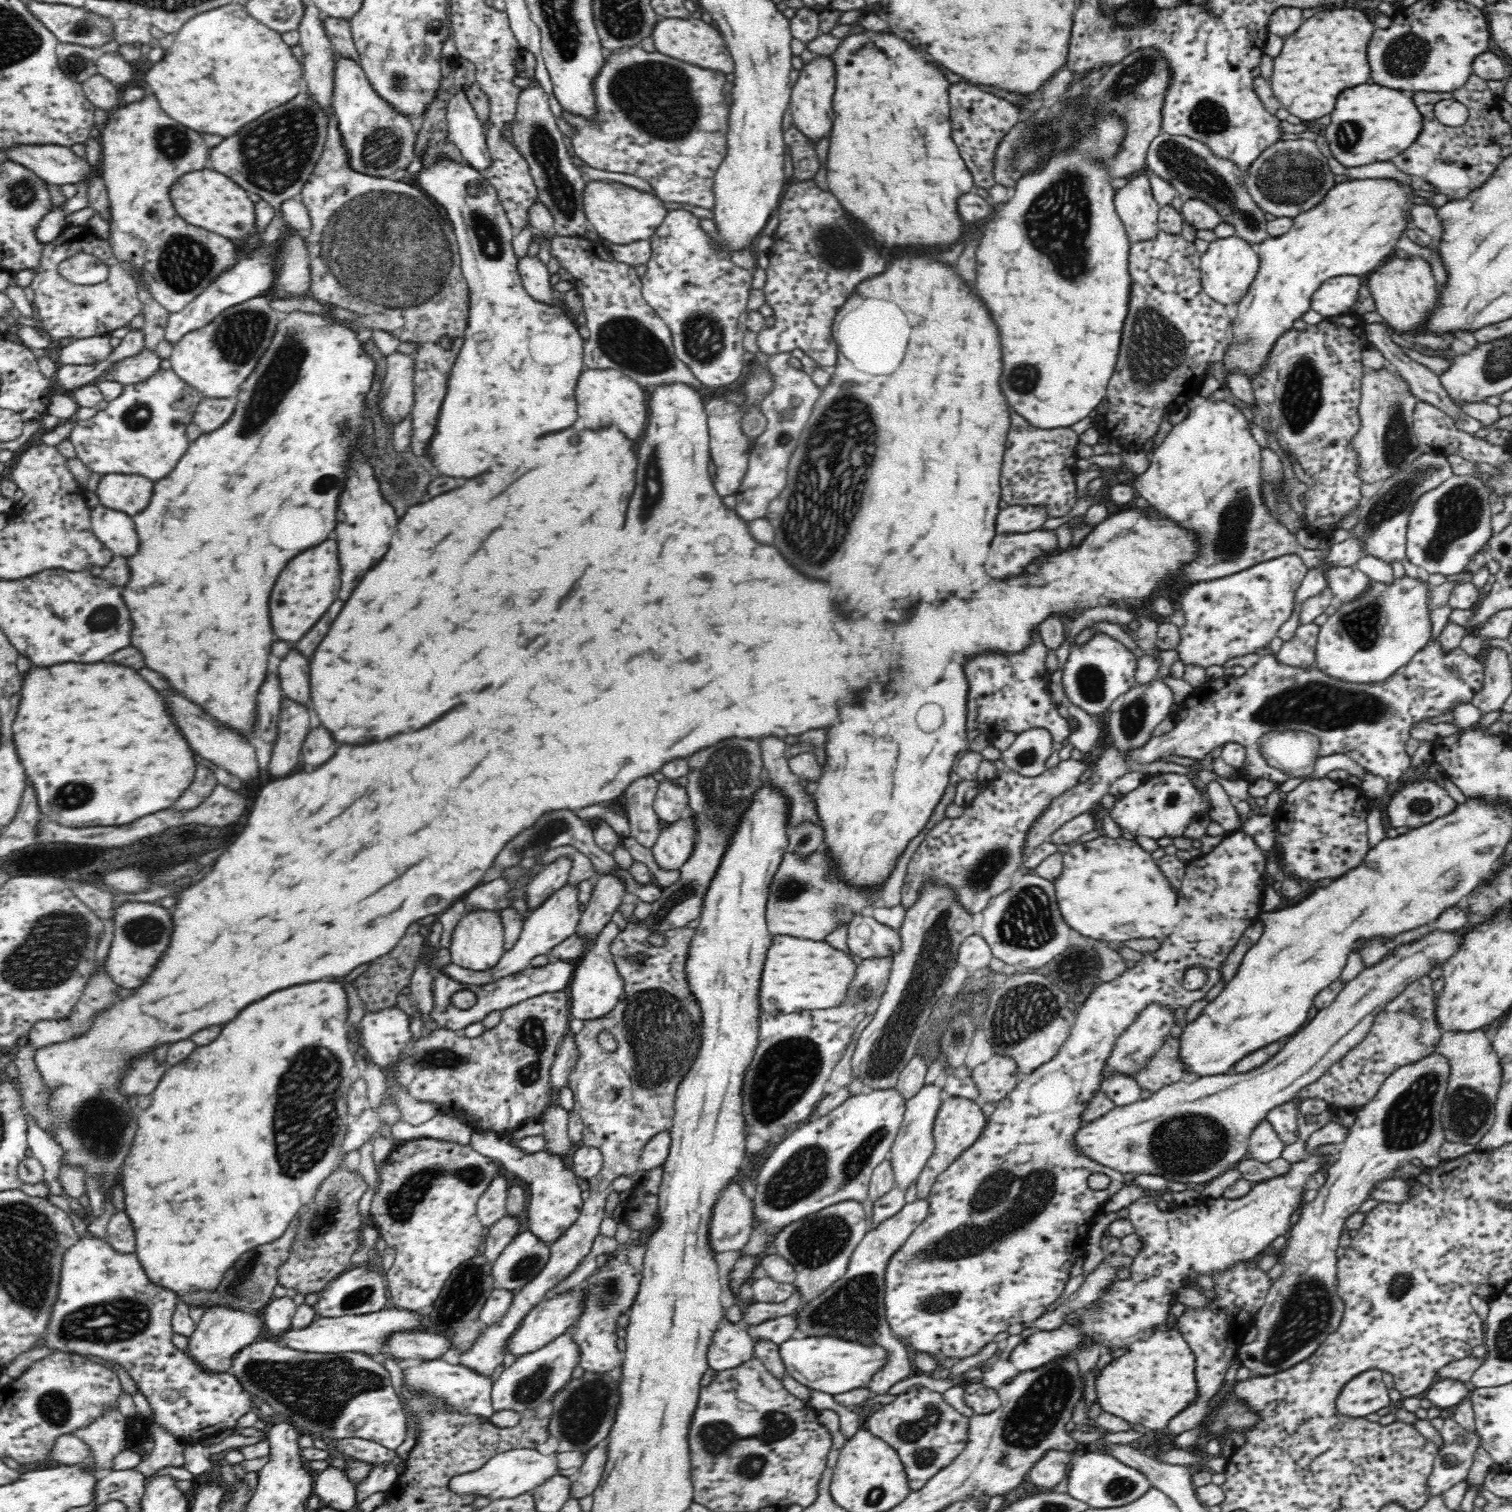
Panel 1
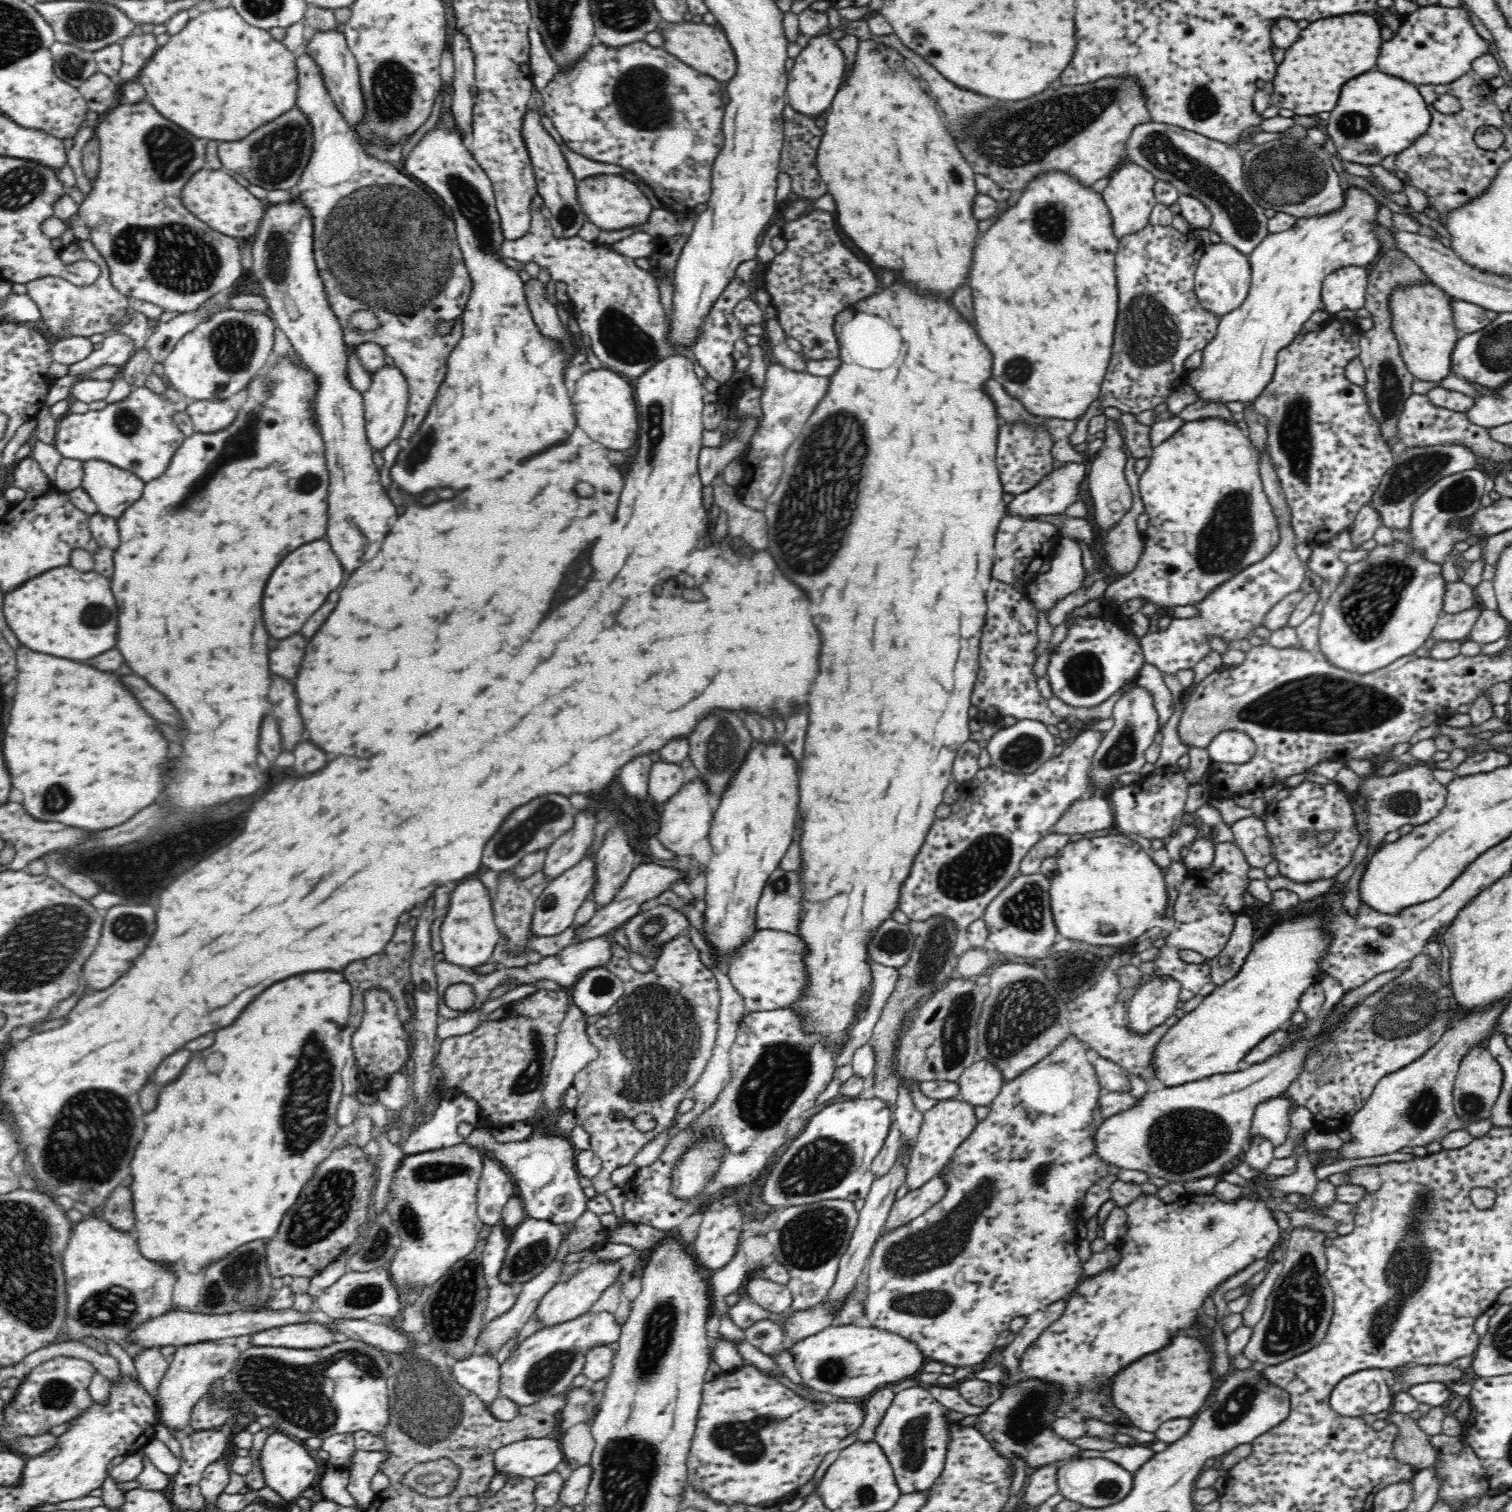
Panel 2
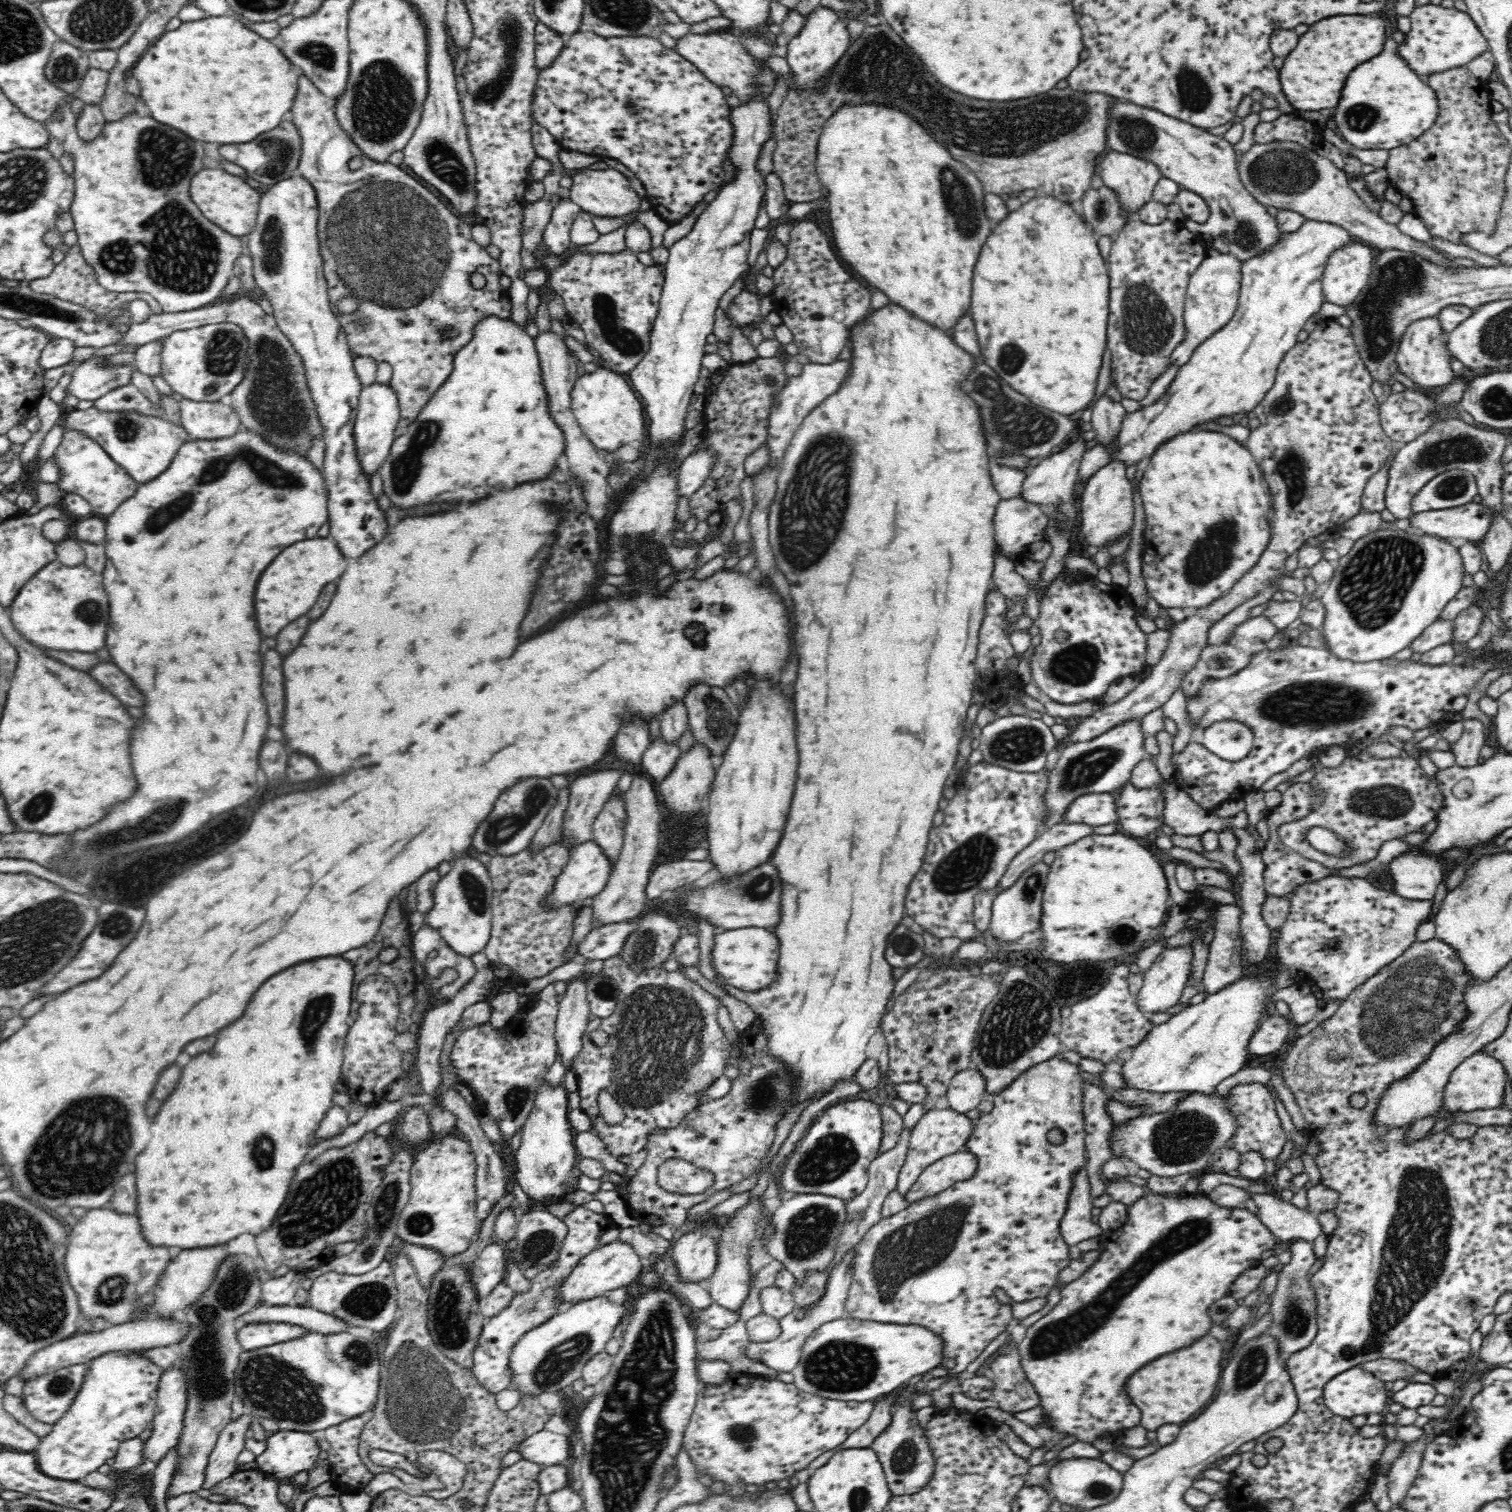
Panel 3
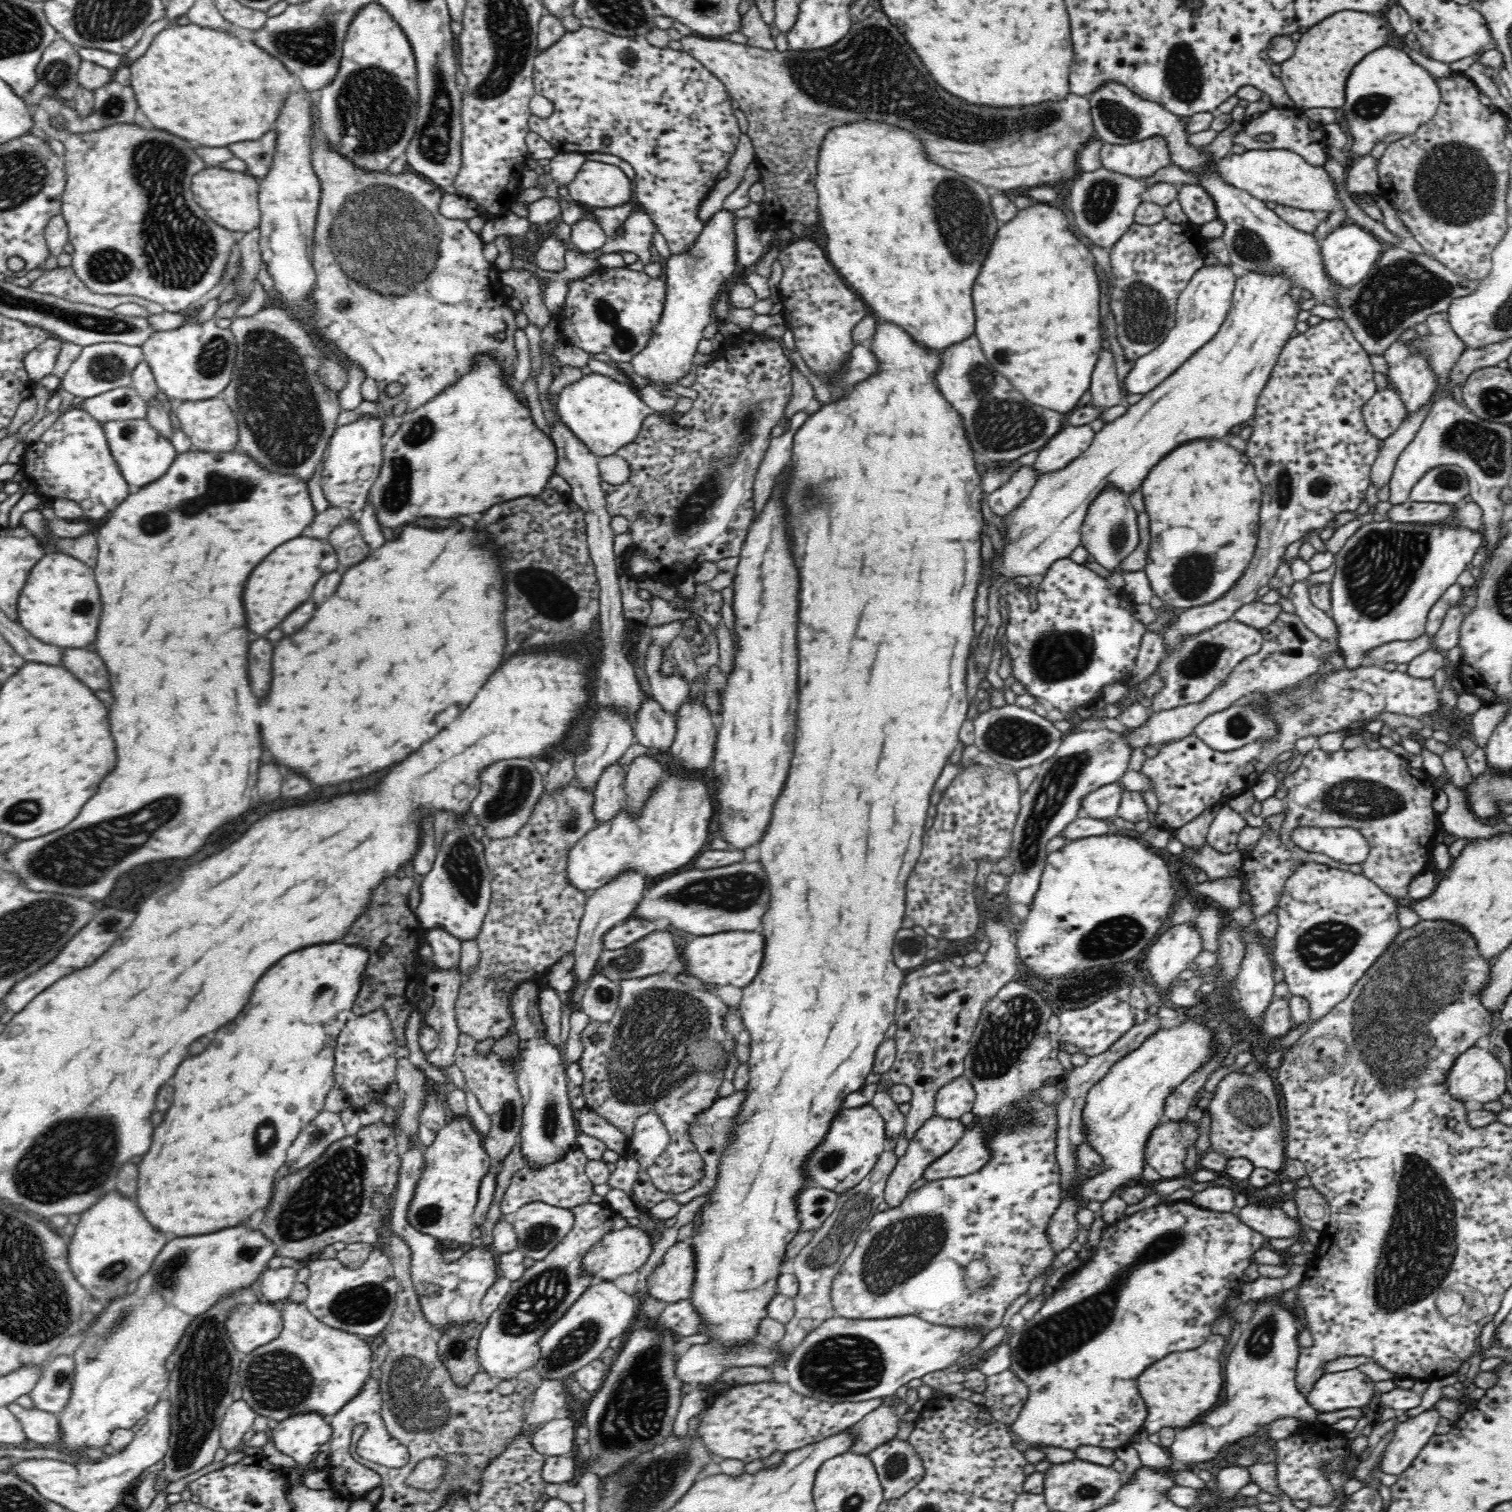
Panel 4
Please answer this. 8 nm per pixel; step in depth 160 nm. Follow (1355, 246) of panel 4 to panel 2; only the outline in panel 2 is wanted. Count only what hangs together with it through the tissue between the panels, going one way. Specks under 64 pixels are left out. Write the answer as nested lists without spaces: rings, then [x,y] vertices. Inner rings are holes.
[[[1348,266],[1330,273],[1322,284],[1322,306],[1328,314],[1354,313],[1365,306],[1368,274],[1365,268]]]

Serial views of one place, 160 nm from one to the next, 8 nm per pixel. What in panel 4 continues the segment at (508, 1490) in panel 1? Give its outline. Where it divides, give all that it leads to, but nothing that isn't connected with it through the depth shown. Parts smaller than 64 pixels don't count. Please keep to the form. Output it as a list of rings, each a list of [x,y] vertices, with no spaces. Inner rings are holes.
[[[570,1417],[552,1419],[530,1434],[530,1443],[545,1457],[573,1456],[575,1432],[578,1425]]]

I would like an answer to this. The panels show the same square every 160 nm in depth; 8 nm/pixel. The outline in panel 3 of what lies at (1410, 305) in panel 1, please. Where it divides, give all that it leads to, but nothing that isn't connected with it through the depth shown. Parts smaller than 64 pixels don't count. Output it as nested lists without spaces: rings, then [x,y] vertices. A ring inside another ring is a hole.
[[[1430,316],[1414,320],[1399,339],[1398,352],[1395,354],[1399,371],[1411,378],[1419,388],[1436,390],[1454,380],[1455,376],[1450,366],[1452,356],[1447,347],[1446,334],[1438,317]]]

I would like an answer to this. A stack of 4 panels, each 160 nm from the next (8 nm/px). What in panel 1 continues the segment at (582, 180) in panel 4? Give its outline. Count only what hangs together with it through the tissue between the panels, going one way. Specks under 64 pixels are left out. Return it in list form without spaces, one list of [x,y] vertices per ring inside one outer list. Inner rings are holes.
[[[588,181],[584,190],[583,207],[590,229],[596,231],[606,243],[625,245],[649,238],[660,228],[663,220],[674,216],[670,209],[666,208],[665,202],[659,200],[654,194],[631,188],[631,186],[617,182]]]

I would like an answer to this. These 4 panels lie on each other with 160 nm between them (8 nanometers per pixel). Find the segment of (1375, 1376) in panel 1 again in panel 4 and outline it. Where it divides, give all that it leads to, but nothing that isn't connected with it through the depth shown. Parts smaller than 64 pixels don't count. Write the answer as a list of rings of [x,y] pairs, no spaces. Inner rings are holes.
[[[1358,1369],[1326,1373],[1317,1380],[1307,1401],[1319,1413],[1362,1409],[1372,1402],[1377,1391],[1375,1384]]]

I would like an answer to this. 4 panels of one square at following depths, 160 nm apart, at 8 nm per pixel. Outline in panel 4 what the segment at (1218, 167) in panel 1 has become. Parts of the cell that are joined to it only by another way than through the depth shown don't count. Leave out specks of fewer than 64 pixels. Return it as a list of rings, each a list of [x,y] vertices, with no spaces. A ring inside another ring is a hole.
[[[1106,83],[1088,97],[1096,138],[1104,144],[1128,145],[1150,138],[1162,138],[1166,142],[1171,165],[1178,166],[1184,173],[1194,174],[1196,184],[1205,190],[1216,205],[1216,220],[1220,220],[1224,226],[1221,238],[1232,266],[1254,272],[1285,272],[1293,278],[1295,286],[1302,288],[1305,296],[1313,294],[1319,304],[1336,306],[1334,296],[1342,290],[1330,281],[1324,271],[1320,242],[1314,239],[1312,233],[1292,228],[1275,210],[1268,209],[1262,200],[1228,184],[1217,170],[1220,159],[1201,150],[1205,146],[1191,145],[1191,134],[1187,132],[1184,120],[1161,104],[1144,100],[1120,83]]]

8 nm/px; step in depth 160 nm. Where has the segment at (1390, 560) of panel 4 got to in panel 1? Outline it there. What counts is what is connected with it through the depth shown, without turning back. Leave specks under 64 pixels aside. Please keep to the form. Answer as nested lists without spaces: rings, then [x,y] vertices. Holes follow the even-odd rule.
[[[1406,575],[1402,579],[1396,579],[1391,585],[1373,581],[1369,591],[1352,602],[1344,603],[1338,612],[1319,628],[1315,649],[1315,661],[1319,671],[1349,684],[1382,683],[1393,676],[1431,640],[1428,588],[1426,581],[1422,583]]]

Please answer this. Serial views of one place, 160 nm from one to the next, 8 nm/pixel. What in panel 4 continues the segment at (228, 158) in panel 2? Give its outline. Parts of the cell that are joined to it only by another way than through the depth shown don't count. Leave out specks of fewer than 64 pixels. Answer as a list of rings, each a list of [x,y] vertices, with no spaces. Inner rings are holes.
[[[266,132],[260,140],[240,142],[228,146],[234,157],[243,160],[248,165],[247,173],[258,180],[263,179],[274,166],[274,156],[278,150],[278,132]]]

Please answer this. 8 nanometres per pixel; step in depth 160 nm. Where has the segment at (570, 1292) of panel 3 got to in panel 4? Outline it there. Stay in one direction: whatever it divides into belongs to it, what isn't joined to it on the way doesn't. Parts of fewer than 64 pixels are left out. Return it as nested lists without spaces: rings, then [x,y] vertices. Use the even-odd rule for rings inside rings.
[[[628,1226],[618,1232],[608,1232],[590,1250],[586,1252],[580,1266],[580,1273],[592,1278],[600,1278],[601,1282],[615,1281],[619,1276],[636,1273],[652,1252],[652,1240],[641,1228]]]

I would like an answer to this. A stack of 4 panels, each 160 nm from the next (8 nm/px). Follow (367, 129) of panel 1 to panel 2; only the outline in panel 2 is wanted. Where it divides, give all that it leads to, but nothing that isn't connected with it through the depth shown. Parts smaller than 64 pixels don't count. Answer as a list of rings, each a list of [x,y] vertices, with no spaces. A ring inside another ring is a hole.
[[[307,31],[305,38],[307,41],[305,51],[309,52],[313,60],[318,63],[322,78],[332,100],[350,125],[350,129],[357,134],[359,144],[363,148],[374,146],[380,150],[388,150],[388,152],[392,150],[396,143],[390,145],[390,141],[384,139],[384,137],[369,137],[366,139],[366,137],[362,137],[362,134],[358,133],[359,124],[365,121],[365,112],[368,110],[365,106],[364,95],[361,89],[358,63],[353,52],[349,49],[343,31]]]

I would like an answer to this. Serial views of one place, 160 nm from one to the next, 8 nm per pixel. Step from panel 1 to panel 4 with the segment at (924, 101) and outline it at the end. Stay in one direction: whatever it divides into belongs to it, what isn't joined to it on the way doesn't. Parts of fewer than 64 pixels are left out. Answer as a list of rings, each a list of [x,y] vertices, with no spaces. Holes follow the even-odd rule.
[[[858,120],[842,128],[832,128],[826,133],[819,151],[816,170],[815,187],[818,191],[819,220],[826,232],[827,258],[849,287],[863,298],[874,316],[879,320],[888,320],[888,322],[896,322],[904,326],[906,332],[909,332],[910,336],[913,336],[920,344],[938,351],[948,348],[950,344],[966,340],[970,334],[975,334],[974,308],[972,308],[972,296],[970,296],[972,284],[990,250],[988,244],[992,244],[998,230],[998,220],[992,214],[990,194],[986,192],[986,188],[966,176],[958,176],[958,172],[952,172],[934,162],[928,162],[924,154],[924,144],[910,130],[902,130],[898,126],[888,126],[884,122],[880,124],[870,120]]]

